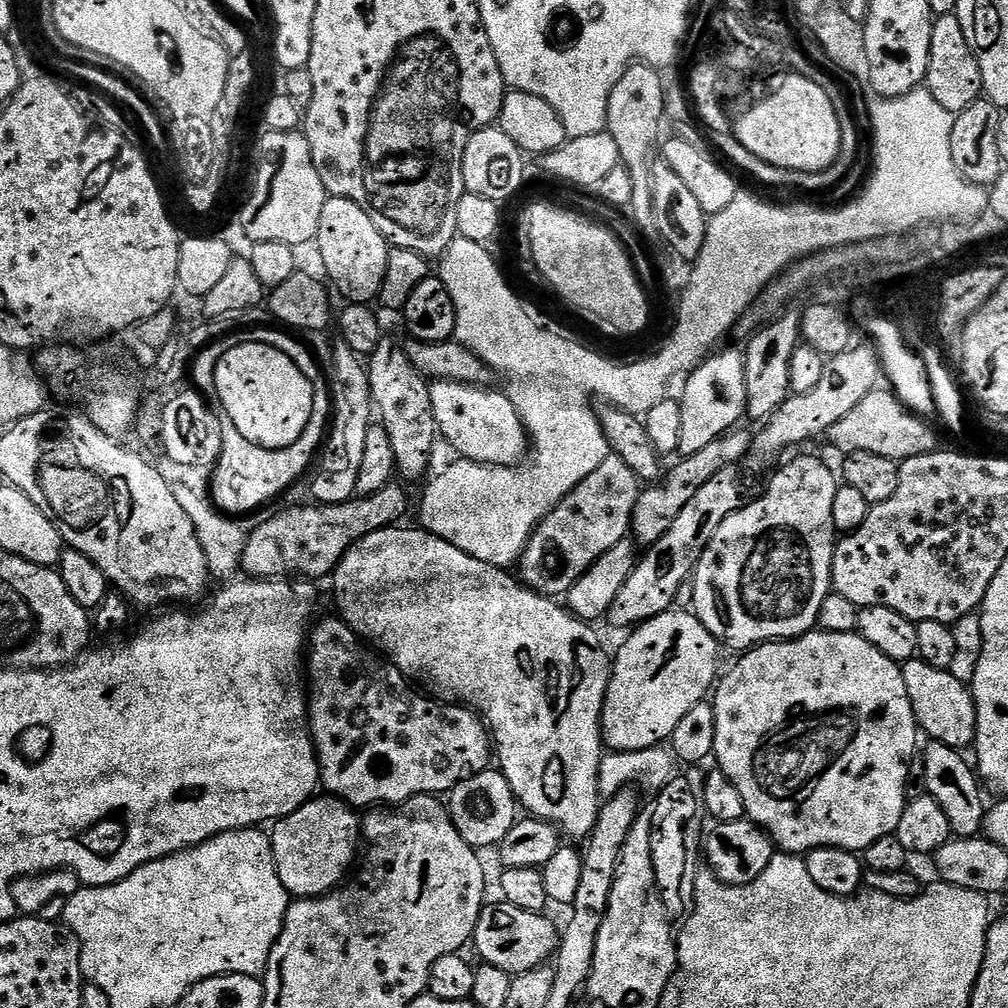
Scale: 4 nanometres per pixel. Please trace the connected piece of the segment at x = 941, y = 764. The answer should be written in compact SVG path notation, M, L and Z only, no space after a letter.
M935 742L927 745L929 748L924 752L924 786L927 795L936 799L938 806L942 806L942 811L946 818L950 818L950 826L957 837L967 838L969 836L980 836L984 827L984 813L986 803L980 797L981 781L978 779L978 772L970 763L963 751L951 748L945 744Z

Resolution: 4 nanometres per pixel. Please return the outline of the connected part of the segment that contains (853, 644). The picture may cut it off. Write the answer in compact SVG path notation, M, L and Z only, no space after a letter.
M813 630L807 632L805 636L798 636L795 640L782 640L779 642L769 642L767 644L757 644L755 648L747 649L743 653L744 656L732 669L723 673L722 679L714 688L714 718L716 719L716 733L714 734L714 760L717 760L719 771L726 774L726 778L730 778L730 782L734 782L734 786L738 786L738 794L742 794L742 802L744 803L744 815L752 823L759 828L764 829L769 836L772 837L772 843L781 853L784 854L807 854L813 852L816 848L841 848L847 852L857 854L863 853L866 846L871 846L873 842L878 842L878 838L886 838L895 833L898 822L902 822L902 810L906 803L908 795L908 781L910 779L910 769L913 767L912 755L916 752L916 736L918 737L918 725L916 723L916 715L910 706L910 698L906 694L906 682L901 665L895 660L886 658L886 654L882 654L882 650L878 650L874 646L870 646L870 642L866 642L866 638L862 638L856 632L826 632L823 630Z

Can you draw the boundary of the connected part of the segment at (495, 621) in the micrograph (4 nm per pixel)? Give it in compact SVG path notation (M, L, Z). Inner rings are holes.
M393 526L371 532L366 534L366 538L350 546L350 550L346 550L344 557L336 565L334 573L336 604L340 607L339 619L343 620L357 636L367 641L373 649L383 653L402 675L419 685L425 693L431 694L445 704L459 704L475 710L482 717L490 733L499 769L510 782L517 803L523 809L525 807L529 811L527 813L535 819L555 823L567 837L569 835L572 838L587 839L597 822L597 814L600 812L602 803L600 766L604 755L604 743L600 724L606 690L612 677L610 652L608 656L607 650L600 645L599 634L592 629L595 627L589 621L573 616L553 597L543 596L540 592L529 588L511 571L495 568L486 562L478 562L478 558L470 558L470 554L458 550L458 546L450 546L450 542L438 538L432 532L425 532L419 526L404 527Z

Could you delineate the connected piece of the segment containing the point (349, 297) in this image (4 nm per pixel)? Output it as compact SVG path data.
M329 196L322 206L322 222L318 222L314 248L320 251L320 260L332 279L331 287L336 287L345 296L345 301L368 304L379 297L382 282L386 278L390 245L378 226L374 226L370 214L366 214L366 210L358 206L358 202Z

